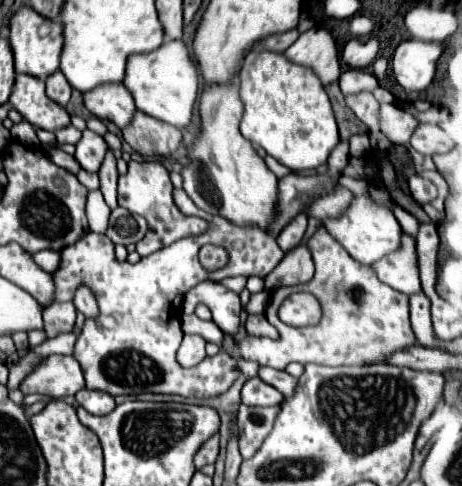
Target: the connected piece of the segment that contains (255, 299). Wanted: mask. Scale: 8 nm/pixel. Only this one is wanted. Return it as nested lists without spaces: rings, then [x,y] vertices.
[[[258,292],[258,294],[250,294],[250,300],[248,304],[244,306],[246,314],[264,314],[266,308],[268,308],[268,300],[270,300],[270,294],[268,292]]]

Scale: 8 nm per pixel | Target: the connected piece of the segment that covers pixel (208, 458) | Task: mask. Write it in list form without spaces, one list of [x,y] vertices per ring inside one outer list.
[[[214,434],[214,436],[200,448],[200,452],[196,454],[196,460],[194,460],[196,470],[200,470],[200,468],[206,466],[206,464],[214,464],[216,458],[218,458],[218,452],[220,452],[220,436]]]

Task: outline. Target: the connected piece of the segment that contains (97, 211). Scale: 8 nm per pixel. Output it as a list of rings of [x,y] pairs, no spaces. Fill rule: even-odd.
[[[92,190],[88,194],[88,202],[86,202],[86,218],[88,218],[90,232],[104,234],[108,228],[108,216],[110,216],[110,208],[108,208],[108,204],[104,204],[100,190]]]

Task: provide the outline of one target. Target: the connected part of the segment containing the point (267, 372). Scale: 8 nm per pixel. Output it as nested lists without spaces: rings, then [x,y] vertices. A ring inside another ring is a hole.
[[[260,368],[260,378],[264,382],[268,382],[270,386],[278,388],[284,398],[290,398],[298,386],[298,380],[294,376],[290,376],[288,372],[282,372],[282,370],[272,370],[272,368]]]

